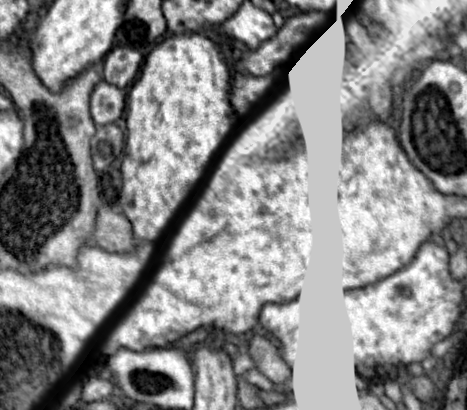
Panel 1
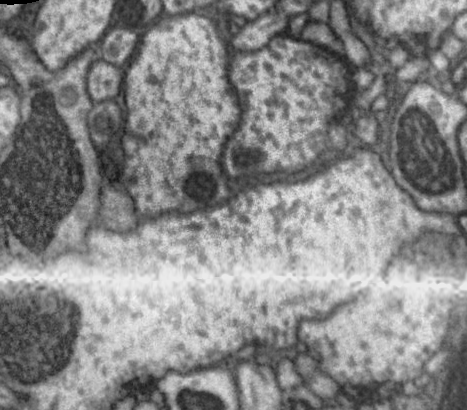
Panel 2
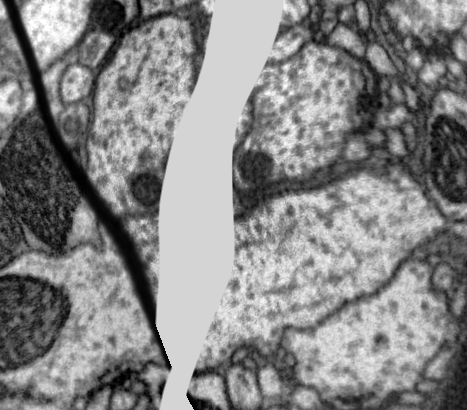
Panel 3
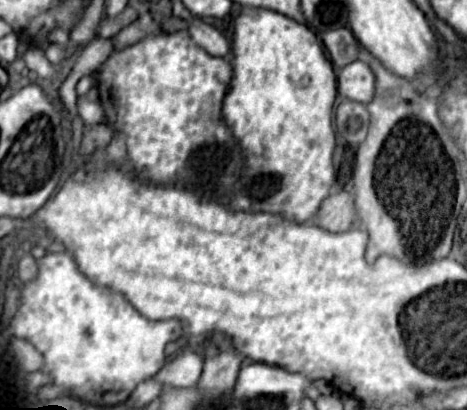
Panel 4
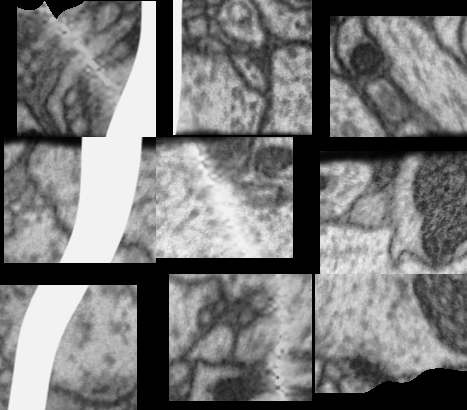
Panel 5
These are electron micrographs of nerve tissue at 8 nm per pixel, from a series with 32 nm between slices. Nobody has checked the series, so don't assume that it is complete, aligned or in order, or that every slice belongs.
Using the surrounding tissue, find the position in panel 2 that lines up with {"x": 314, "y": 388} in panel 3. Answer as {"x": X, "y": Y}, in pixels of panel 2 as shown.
{"x": 334, "y": 378}

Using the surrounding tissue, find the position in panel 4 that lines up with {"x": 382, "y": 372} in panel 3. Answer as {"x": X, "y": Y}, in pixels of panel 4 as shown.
{"x": 84, "y": 364}

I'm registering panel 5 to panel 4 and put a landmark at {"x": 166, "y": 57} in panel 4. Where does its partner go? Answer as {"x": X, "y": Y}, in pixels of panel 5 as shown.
{"x": 206, "y": 84}

